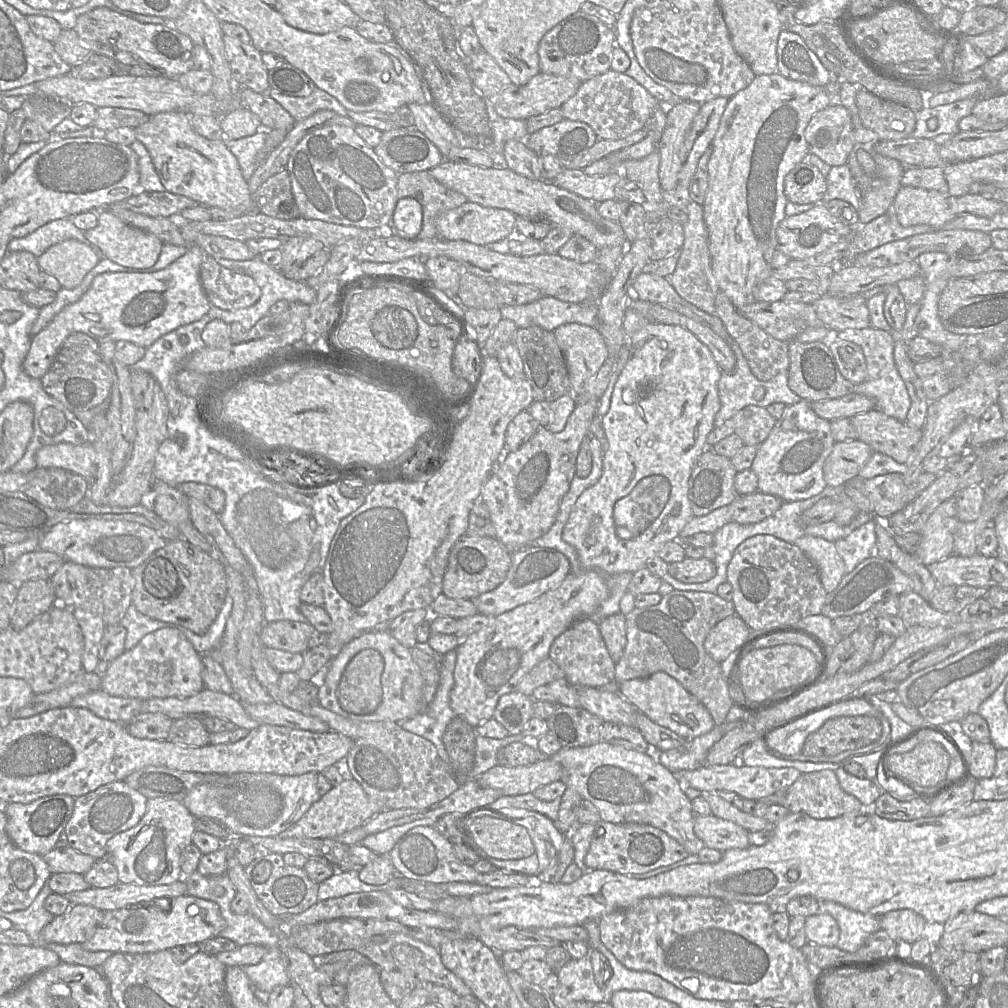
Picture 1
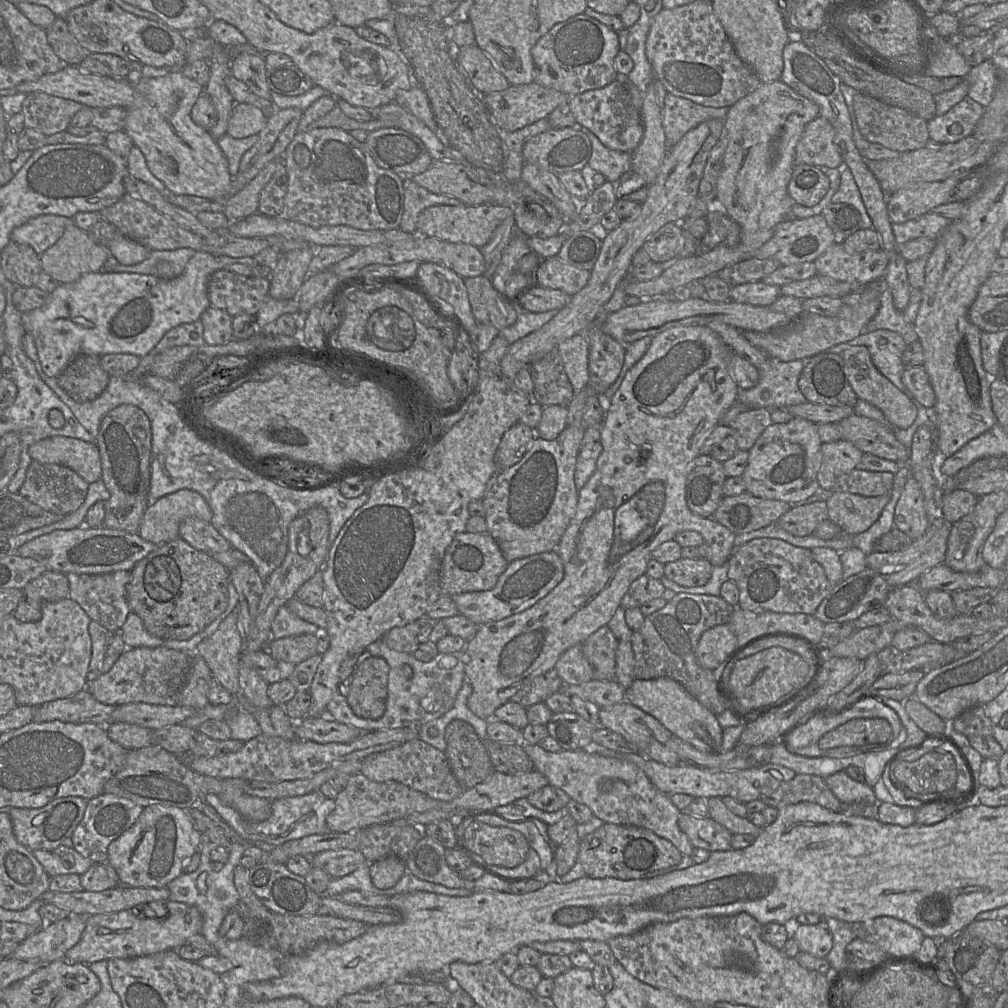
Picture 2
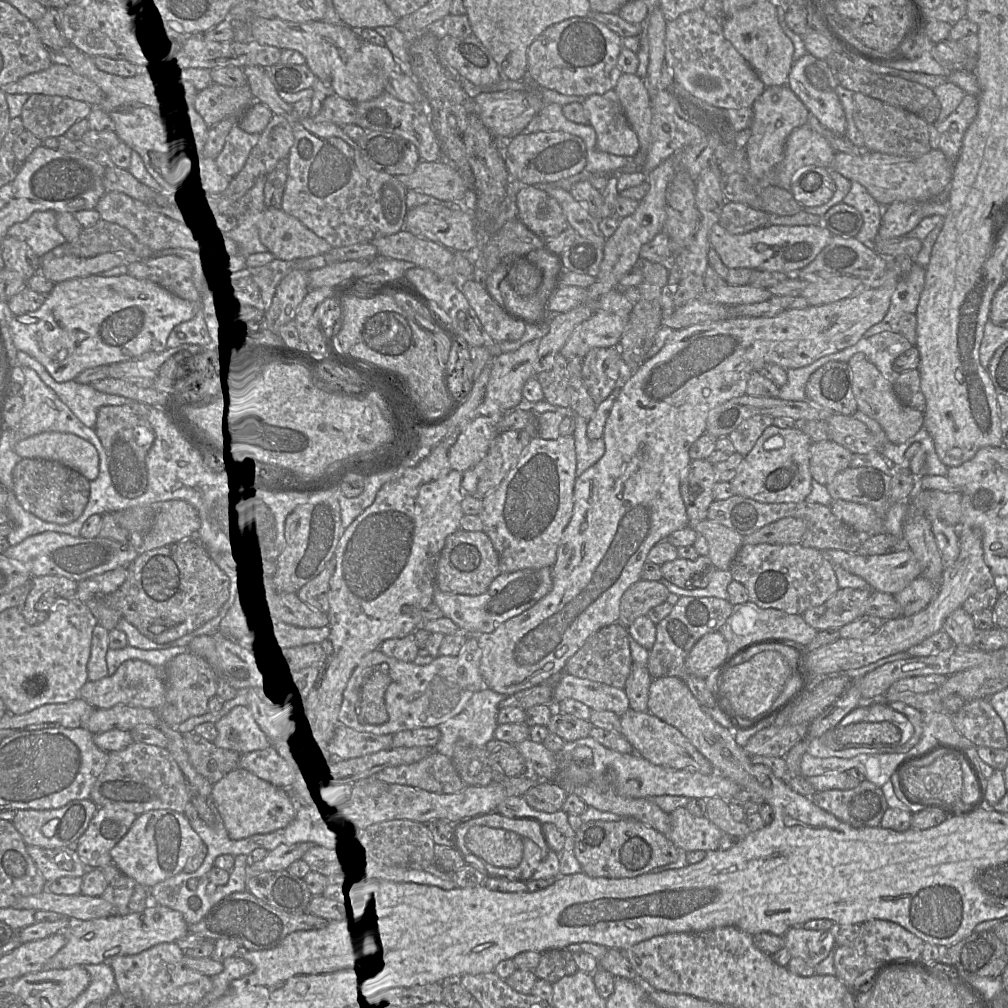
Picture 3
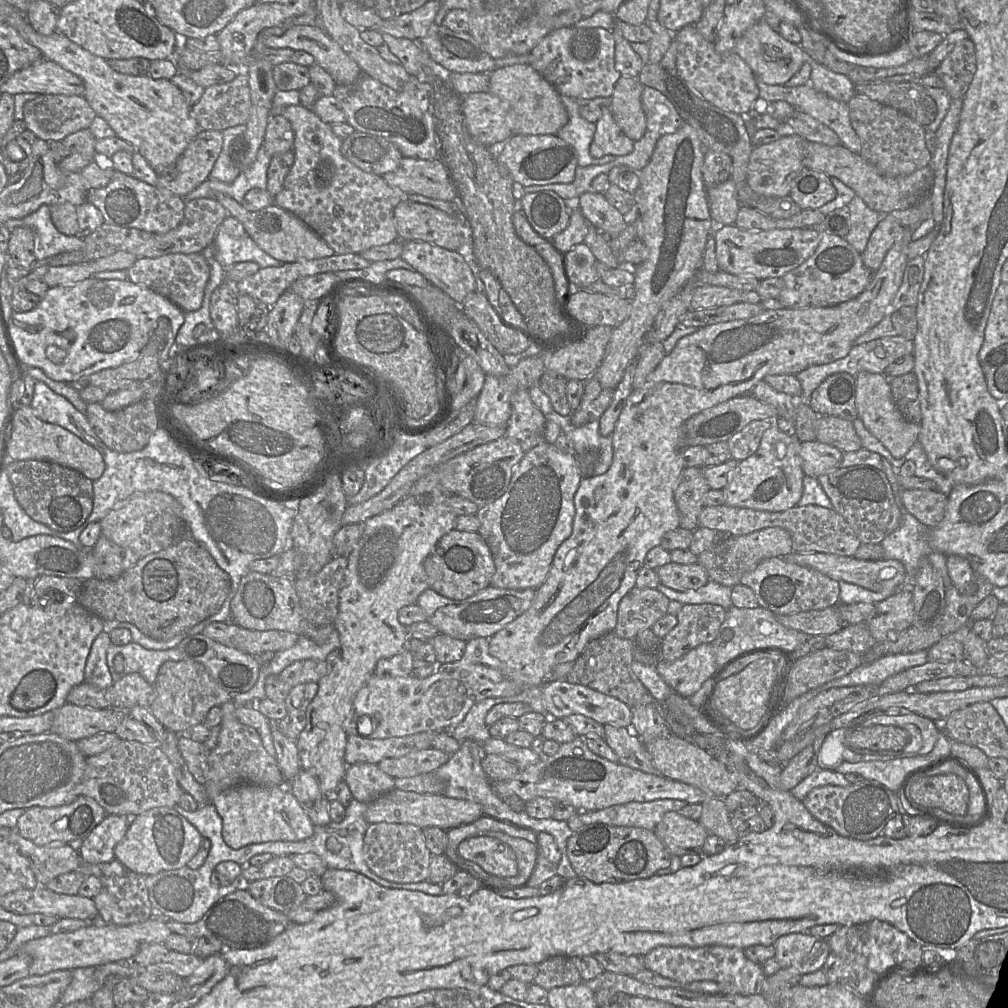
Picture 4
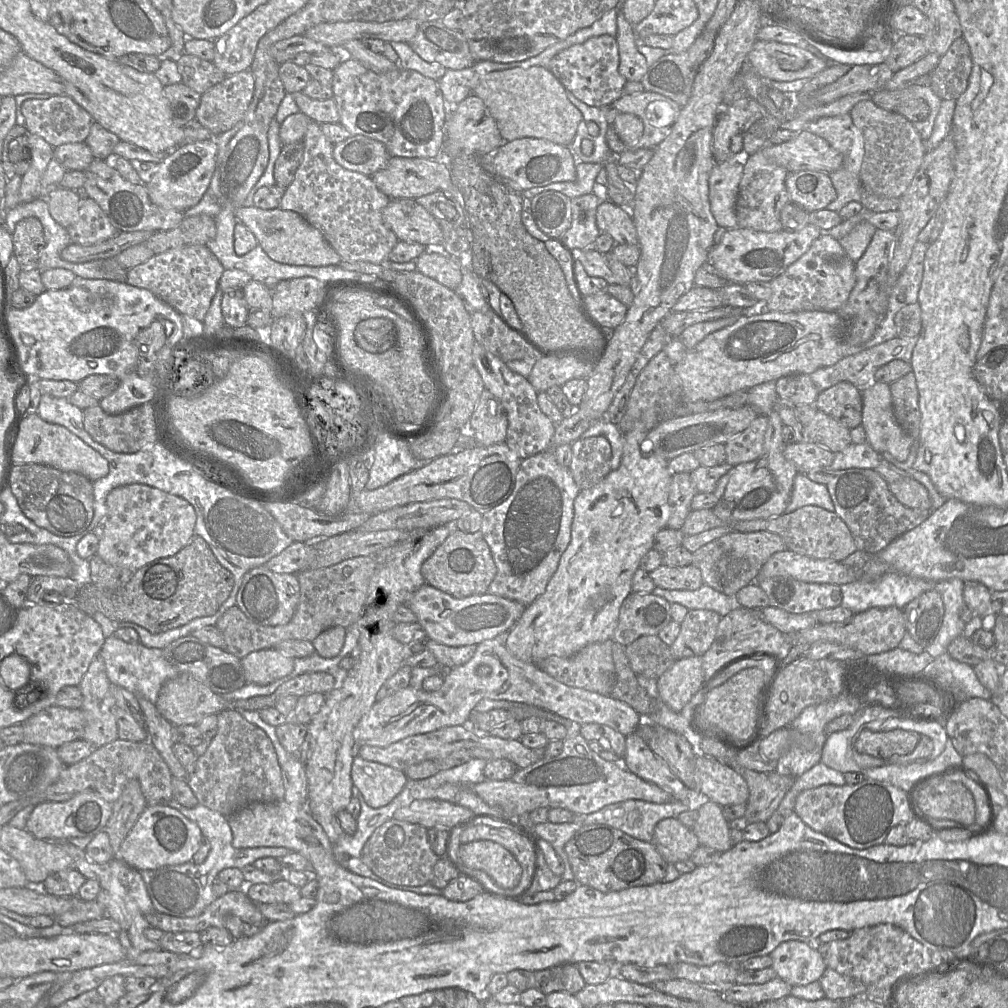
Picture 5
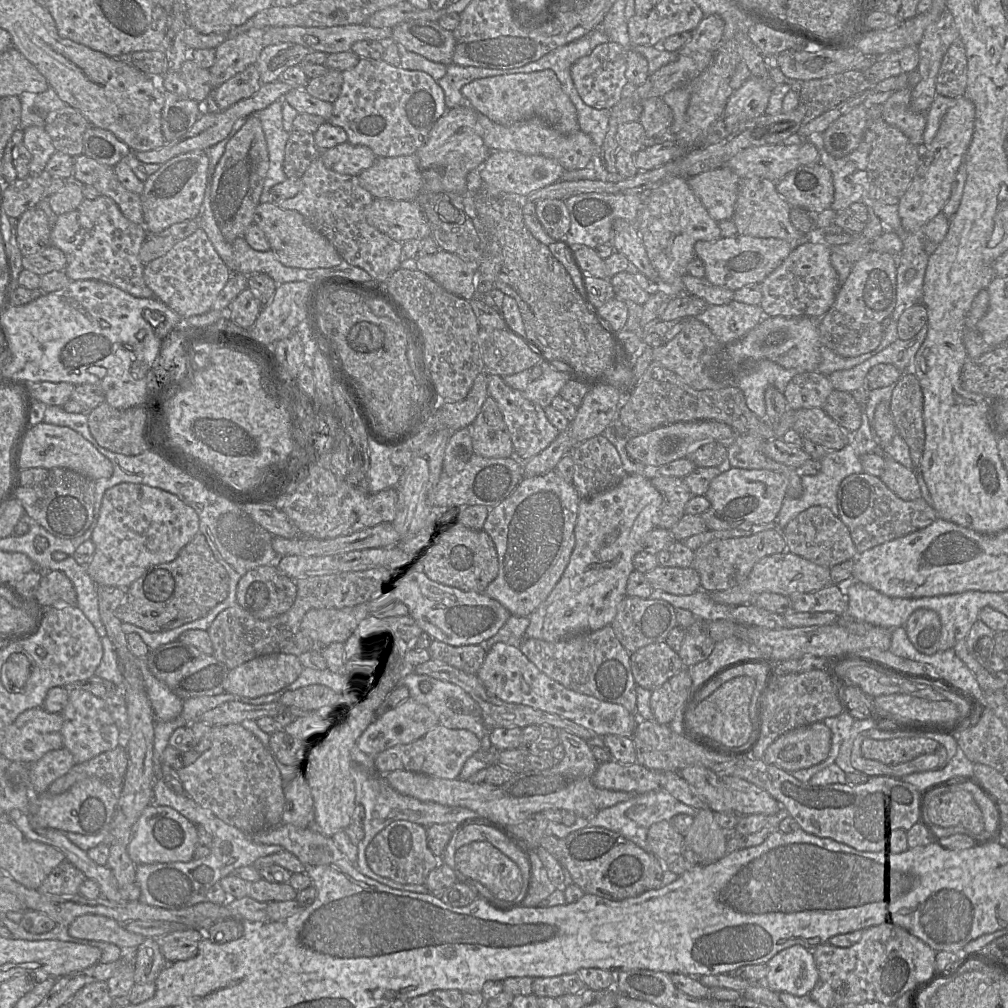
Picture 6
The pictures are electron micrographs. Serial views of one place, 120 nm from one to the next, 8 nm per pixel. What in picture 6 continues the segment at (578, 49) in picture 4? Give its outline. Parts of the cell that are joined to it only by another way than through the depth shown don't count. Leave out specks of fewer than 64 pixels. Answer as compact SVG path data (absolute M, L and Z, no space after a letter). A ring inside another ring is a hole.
M616 42L602 43L571 66L572 81L586 105L595 109L610 109L621 100L622 89L628 82L625 76L628 50Z

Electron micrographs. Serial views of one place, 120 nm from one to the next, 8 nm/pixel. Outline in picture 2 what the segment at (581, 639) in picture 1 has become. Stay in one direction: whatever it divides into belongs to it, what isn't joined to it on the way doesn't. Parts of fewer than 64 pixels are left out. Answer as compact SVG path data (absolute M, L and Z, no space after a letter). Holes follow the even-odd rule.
M576 644L557 660L555 670L564 684L581 684L594 679L594 670L582 651L582 644Z

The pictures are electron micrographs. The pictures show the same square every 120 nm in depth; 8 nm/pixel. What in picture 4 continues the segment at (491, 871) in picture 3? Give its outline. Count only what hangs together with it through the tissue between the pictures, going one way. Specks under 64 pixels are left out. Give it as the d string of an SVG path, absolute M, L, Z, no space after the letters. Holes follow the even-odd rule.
M479 831L471 837L477 836L493 837L504 842L514 851L518 863L518 874L514 877L498 877L485 872L479 866L473 866L478 875L486 879L497 890L516 888L529 882L535 864L535 847L532 842L497 831Z

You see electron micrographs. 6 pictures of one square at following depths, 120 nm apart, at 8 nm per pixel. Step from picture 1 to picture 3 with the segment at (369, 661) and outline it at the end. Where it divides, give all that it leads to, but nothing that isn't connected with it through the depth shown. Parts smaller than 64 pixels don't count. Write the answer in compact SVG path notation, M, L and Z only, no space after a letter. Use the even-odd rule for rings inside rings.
M377 670L364 684L361 691L359 710L365 718L365 723L380 725L388 720L384 695L390 683L386 672Z

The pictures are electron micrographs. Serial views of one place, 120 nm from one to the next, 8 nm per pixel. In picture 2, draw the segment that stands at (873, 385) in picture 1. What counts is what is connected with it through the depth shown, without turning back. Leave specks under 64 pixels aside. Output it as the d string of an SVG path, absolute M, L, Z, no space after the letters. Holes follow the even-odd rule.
M887 329L864 331L848 342L831 347L828 352L840 355L851 346L866 346L879 372L910 399L913 399L902 382L902 374L906 368L901 358L907 344L901 334Z

